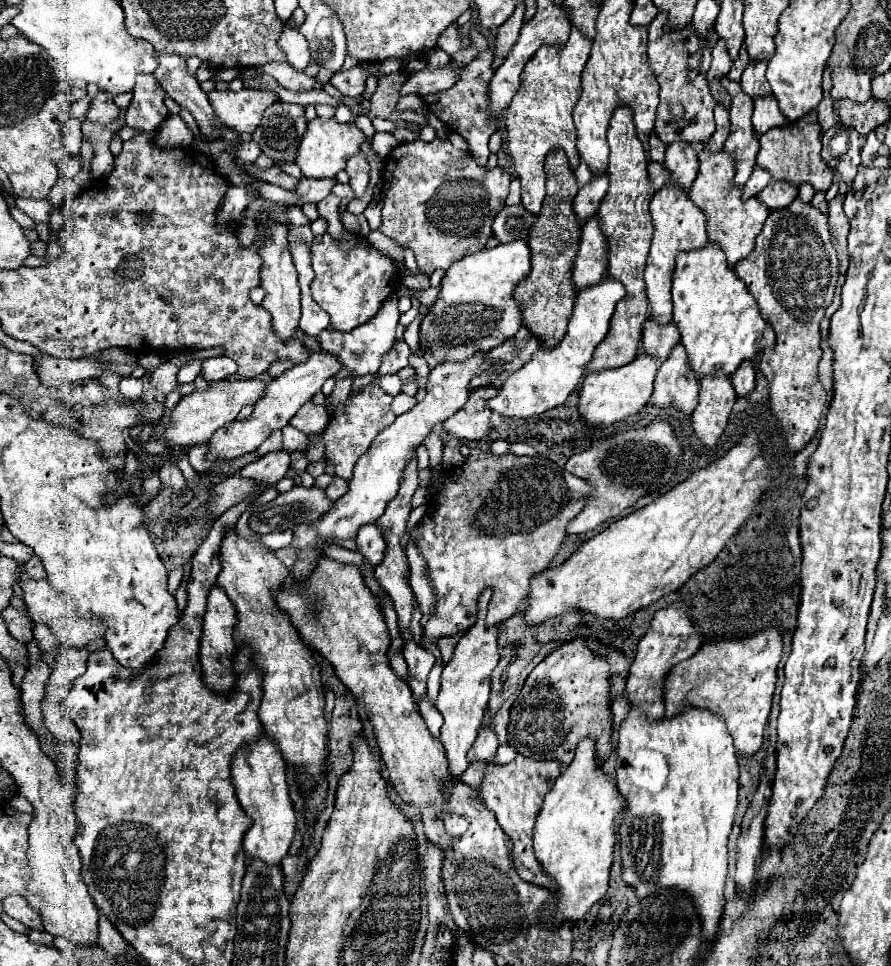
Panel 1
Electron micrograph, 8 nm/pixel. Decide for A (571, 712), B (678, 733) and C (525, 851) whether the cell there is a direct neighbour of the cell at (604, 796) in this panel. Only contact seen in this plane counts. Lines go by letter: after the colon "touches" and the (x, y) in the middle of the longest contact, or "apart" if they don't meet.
A: touches (576, 748)
B: touches (621, 795)
C: touches (532, 836)

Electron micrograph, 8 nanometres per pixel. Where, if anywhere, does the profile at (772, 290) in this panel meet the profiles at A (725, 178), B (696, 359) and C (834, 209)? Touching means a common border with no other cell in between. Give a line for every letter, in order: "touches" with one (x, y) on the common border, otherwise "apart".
A: touches (755, 240)
B: touches (759, 311)
C: touches (830, 237)

